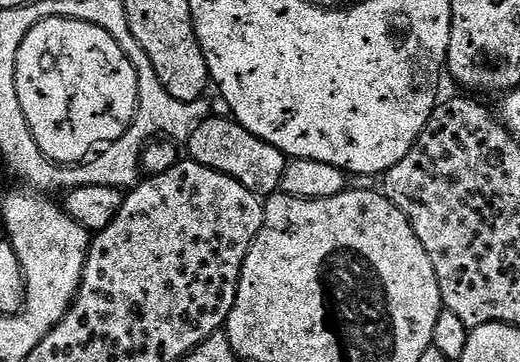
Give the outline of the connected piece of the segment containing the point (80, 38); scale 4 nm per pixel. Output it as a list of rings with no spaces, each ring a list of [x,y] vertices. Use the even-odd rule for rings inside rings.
[[[53,17],[52,19],[42,20],[36,27],[32,27],[32,31],[25,36],[24,43],[21,44],[17,56],[16,91],[19,92],[20,105],[24,110],[25,119],[28,120],[29,129],[32,131],[37,146],[44,152],[46,158],[54,162],[55,165],[63,167],[73,167],[85,162],[99,147],[105,147],[111,141],[120,139],[124,135],[124,131],[128,131],[128,127],[133,123],[138,110],[138,76],[133,63],[128,59],[128,55],[124,55],[123,49],[112,38],[112,35],[109,35],[103,28],[96,27],[95,24],[84,20],[69,17]]]

